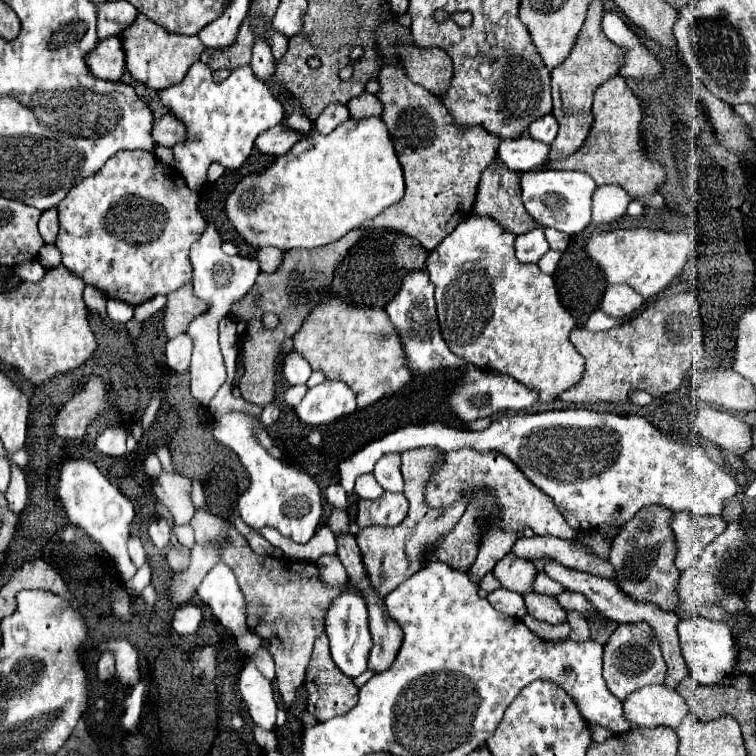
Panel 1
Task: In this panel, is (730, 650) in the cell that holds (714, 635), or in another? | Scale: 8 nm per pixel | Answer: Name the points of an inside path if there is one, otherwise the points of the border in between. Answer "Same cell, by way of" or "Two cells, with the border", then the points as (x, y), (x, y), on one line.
Same cell, by way of (718, 648)

